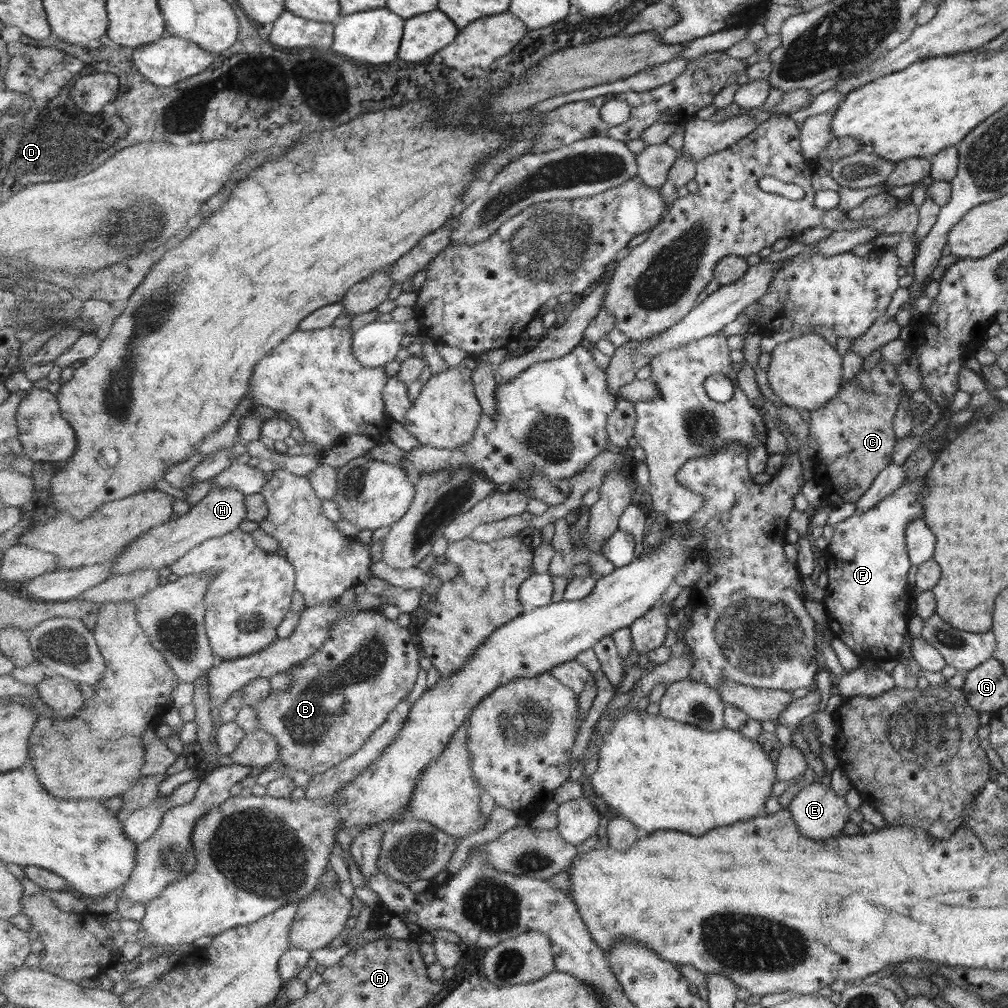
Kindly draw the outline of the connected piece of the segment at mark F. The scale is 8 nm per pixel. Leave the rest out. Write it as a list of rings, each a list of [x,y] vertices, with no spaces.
[[[926,478],[905,480],[903,486],[878,505],[864,512],[854,512],[847,519],[834,525],[834,534],[825,553],[827,557],[828,586],[824,588],[823,605],[826,609],[827,624],[832,637],[839,638],[859,657],[861,662],[873,661],[877,665],[898,661],[901,657],[904,636],[908,633],[911,618],[909,604],[912,591],[908,584],[911,563],[906,546],[906,527],[914,518],[924,516],[919,496],[925,490]]]

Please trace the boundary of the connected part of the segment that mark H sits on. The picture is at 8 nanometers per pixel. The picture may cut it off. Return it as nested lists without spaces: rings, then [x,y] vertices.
[[[212,490],[208,495],[191,506],[191,511],[174,521],[156,526],[148,530],[142,537],[138,538],[131,548],[128,548],[122,556],[116,558],[115,576],[131,574],[136,570],[158,570],[170,567],[180,561],[184,556],[203,545],[204,542],[224,536],[241,528],[244,521],[248,519],[249,507],[247,495],[240,490]]]

